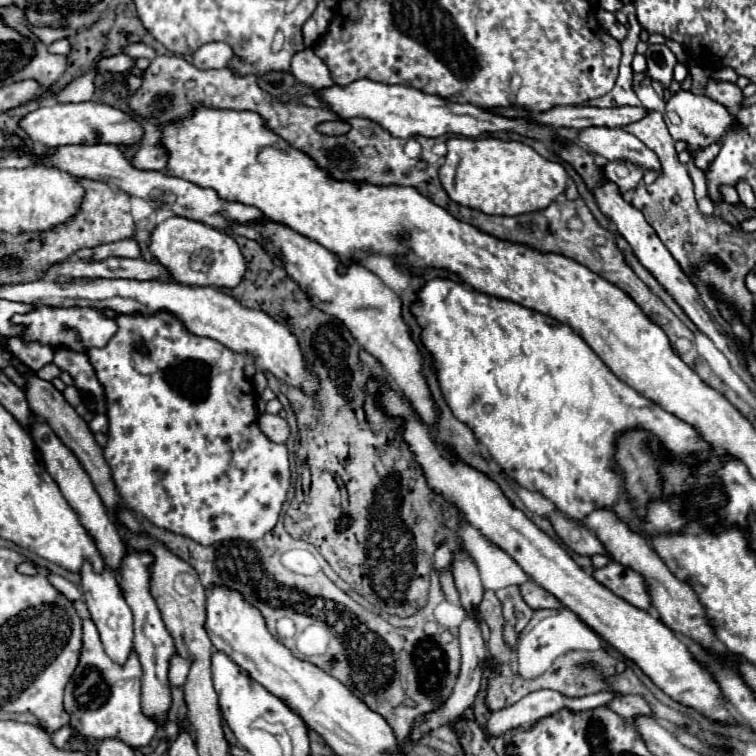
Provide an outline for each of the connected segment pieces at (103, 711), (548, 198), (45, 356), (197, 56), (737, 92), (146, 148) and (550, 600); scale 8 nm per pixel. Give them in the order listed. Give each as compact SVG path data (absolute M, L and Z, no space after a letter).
M82 619L82 655L70 683L64 691L64 707L70 715L70 727L80 739L120 739L128 747L146 747L156 735L156 725L140 709L140 677L142 667L138 655L132 653L124 667L114 663L102 649L96 625Z
M450 137L446 141L446 147L448 147L448 153L444 157L442 167L438 169L438 175L448 197L464 207L472 207L488 215L522 215L522 213L532 213L548 207L566 189L566 181L568 181L566 169L556 161L542 159L526 143L496 139L496 137L478 137L478 139Z
M10 339L6 349L18 355L22 363L34 371L42 369L46 363L52 363L52 353L54 353L54 349L46 347L46 343L26 343L22 339Z
M206 43L194 53L194 65L198 69L220 69L228 65L232 55L234 51L228 43Z
M708 79L706 87L704 87L704 95L708 95L710 99L714 99L716 103L724 105L730 111L736 111L740 101L744 99L742 89L736 83L730 81L716 81L716 79Z
M142 145L140 151L134 155L132 163L138 169L148 169L148 171L160 171L168 163L168 151L166 147L158 145Z
M536 581L522 583L520 593L522 593L522 599L528 603L528 607L532 609L562 609L562 603L546 589L542 589Z

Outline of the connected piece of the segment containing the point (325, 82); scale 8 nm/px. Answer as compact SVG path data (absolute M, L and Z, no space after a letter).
M302 49L302 51L294 53L290 71L298 81L302 81L314 89L324 89L324 87L332 85L328 67L322 63L322 59L318 59L314 55L312 49Z

